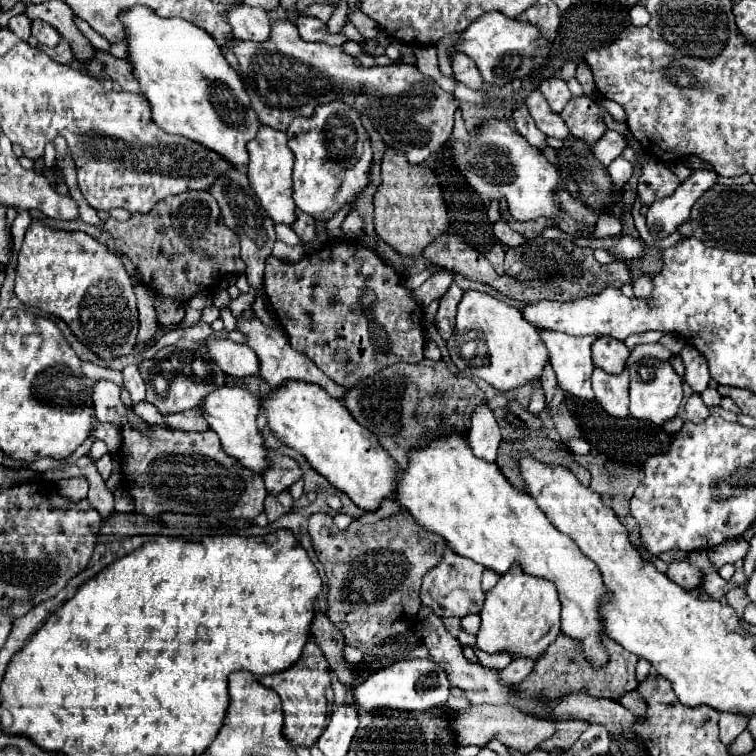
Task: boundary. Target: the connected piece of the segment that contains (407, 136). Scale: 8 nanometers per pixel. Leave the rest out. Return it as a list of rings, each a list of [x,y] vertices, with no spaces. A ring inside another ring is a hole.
[[[273,21],[271,39],[265,43],[235,41],[229,49],[241,65],[251,107],[263,125],[277,131],[285,131],[299,115],[309,117],[317,105],[339,99],[359,111],[359,115],[367,113],[383,143],[405,153],[409,163],[425,163],[451,137],[453,115],[457,111],[453,93],[443,91],[413,65],[361,67],[341,47],[301,41],[291,21]],[[373,91],[375,95],[369,95]]]

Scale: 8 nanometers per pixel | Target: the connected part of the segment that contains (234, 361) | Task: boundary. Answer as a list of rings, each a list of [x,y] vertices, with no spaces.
[[[207,339],[207,349],[213,361],[231,377],[259,375],[259,357],[247,345],[237,345],[229,339]]]

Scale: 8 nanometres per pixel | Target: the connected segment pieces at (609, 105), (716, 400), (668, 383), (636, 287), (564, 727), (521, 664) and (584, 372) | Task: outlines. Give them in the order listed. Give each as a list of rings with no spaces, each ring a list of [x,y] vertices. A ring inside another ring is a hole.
[[[604,99],[603,104],[605,109],[613,118],[620,121],[626,121],[627,117],[625,115],[625,111],[618,103],[609,99]]]
[[[707,387],[707,389],[701,393],[701,399],[703,399],[703,403],[705,403],[707,407],[717,407],[717,405],[721,405],[721,395],[717,393],[717,389],[711,389],[711,387]]]
[[[643,359],[641,363],[633,363],[629,365],[629,409],[631,409],[631,417],[641,419],[641,421],[649,421],[657,427],[663,427],[667,421],[677,417],[681,399],[683,399],[683,383],[681,377],[673,371],[673,367],[667,361],[659,361],[659,359]]]
[[[647,275],[639,277],[639,279],[633,283],[633,293],[635,293],[635,297],[641,297],[641,299],[651,301],[651,297],[653,297],[651,291],[653,291],[653,283],[651,283],[651,279],[649,279]]]
[[[553,719],[553,721],[555,721],[555,725],[557,725],[555,733],[553,733],[547,741],[543,741],[543,745],[539,745],[537,749],[543,749],[543,751],[569,749],[569,747],[575,743],[575,739],[577,739],[577,731],[569,733],[569,727],[571,727],[573,723],[577,723],[577,721],[557,721],[557,719]],[[573,735],[575,735],[575,737],[573,737]]]
[[[513,659],[505,669],[501,669],[499,679],[503,681],[503,685],[517,685],[531,673],[531,669],[533,669],[531,659]]]
[[[539,331],[539,333],[549,349],[549,359],[557,375],[557,385],[583,401],[591,401],[593,399],[591,345],[599,337],[591,335],[573,337],[555,331]]]

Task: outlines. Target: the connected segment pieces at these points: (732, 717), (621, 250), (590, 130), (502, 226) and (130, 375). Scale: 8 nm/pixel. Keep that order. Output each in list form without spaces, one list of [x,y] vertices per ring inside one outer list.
[[[719,713],[719,739],[725,745],[731,745],[739,733],[747,729],[747,717],[739,717],[735,713]]]
[[[621,235],[621,239],[613,247],[609,247],[609,255],[613,255],[615,259],[621,259],[621,261],[641,259],[641,257],[645,257],[645,245],[639,237]]]
[[[573,97],[565,105],[561,117],[565,119],[571,135],[587,143],[595,143],[607,131],[603,123],[603,113],[591,97]]]
[[[503,219],[493,227],[493,231],[495,231],[495,237],[507,247],[519,247],[519,245],[525,243],[525,237],[515,233],[515,231],[511,231],[511,227]]]
[[[127,365],[123,369],[123,387],[131,393],[131,401],[133,403],[145,401],[145,381],[139,375],[137,365]]]

